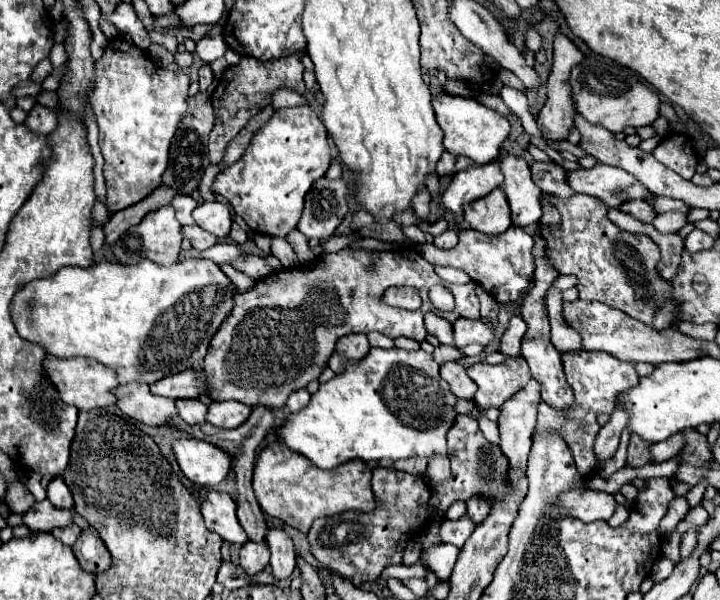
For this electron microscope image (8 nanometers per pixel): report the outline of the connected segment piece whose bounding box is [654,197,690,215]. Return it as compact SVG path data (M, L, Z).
M660 197L654 207L658 213L660 211L680 211L680 213L688 215L688 211L690 211L690 207L684 201L674 201L674 199L666 199L666 197Z

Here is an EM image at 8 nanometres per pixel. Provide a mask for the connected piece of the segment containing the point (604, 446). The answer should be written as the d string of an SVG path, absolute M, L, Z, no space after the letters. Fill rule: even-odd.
M614 409L612 415L610 415L610 421L600 429L598 437L596 437L596 445L594 445L594 451L596 451L596 459L598 463L610 459L616 449L618 449L618 441L620 441L620 433L622 429L628 425L630 417L626 417L626 413L622 413L622 409Z

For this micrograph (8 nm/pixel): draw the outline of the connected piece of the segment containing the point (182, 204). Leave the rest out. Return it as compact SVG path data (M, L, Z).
M178 195L172 199L172 207L176 211L176 219L180 221L180 225L194 225L194 219L192 219L192 211L198 203L188 197L188 195Z

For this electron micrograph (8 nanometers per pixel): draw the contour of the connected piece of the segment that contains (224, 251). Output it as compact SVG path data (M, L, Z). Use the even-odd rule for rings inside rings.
M228 241L206 249L202 255L204 255L206 259L212 259L212 261L218 263L218 265L220 265L220 263L230 263L230 261L234 261L234 259L238 259L238 257L244 257L244 253L238 249L238 245L228 243Z

